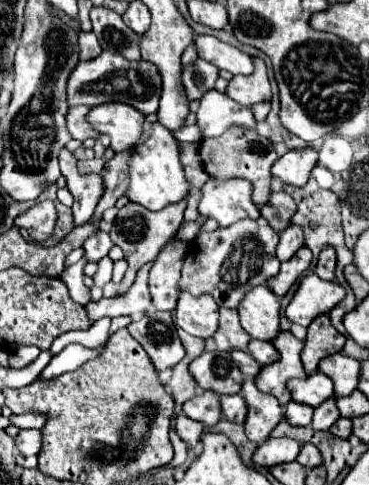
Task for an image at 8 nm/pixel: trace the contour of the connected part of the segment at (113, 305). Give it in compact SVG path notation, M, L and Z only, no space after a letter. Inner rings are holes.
M147 264L137 272L133 286L125 294L117 294L113 298L101 298L97 302L89 302L85 308L87 308L91 322L95 322L103 316L115 318L115 316L137 316L137 314L147 312L147 308L151 308L151 296L147 290L147 272L151 266L153 264Z

